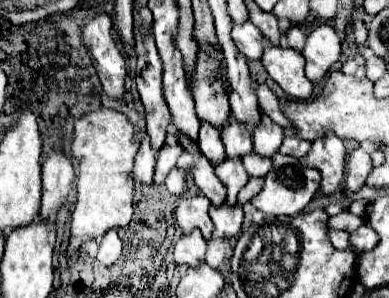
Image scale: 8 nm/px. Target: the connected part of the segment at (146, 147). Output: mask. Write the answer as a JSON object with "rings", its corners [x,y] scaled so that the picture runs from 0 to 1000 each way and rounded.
{"rings":[[[360,450],[360,503],[344,544],[344,604],[360,617],[391,617],[396,544],[401,544],[401,510],[386,497],[380,456]]]}

